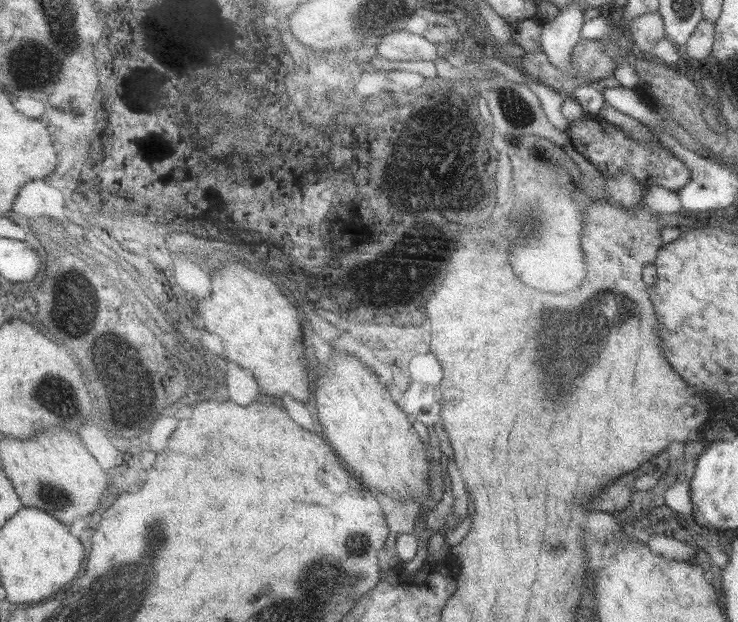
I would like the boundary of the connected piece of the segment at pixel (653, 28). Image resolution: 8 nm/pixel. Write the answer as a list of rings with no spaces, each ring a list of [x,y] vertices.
[[[657,11],[637,15],[631,21],[630,46],[641,55],[650,56],[651,45],[663,36],[663,19]]]

